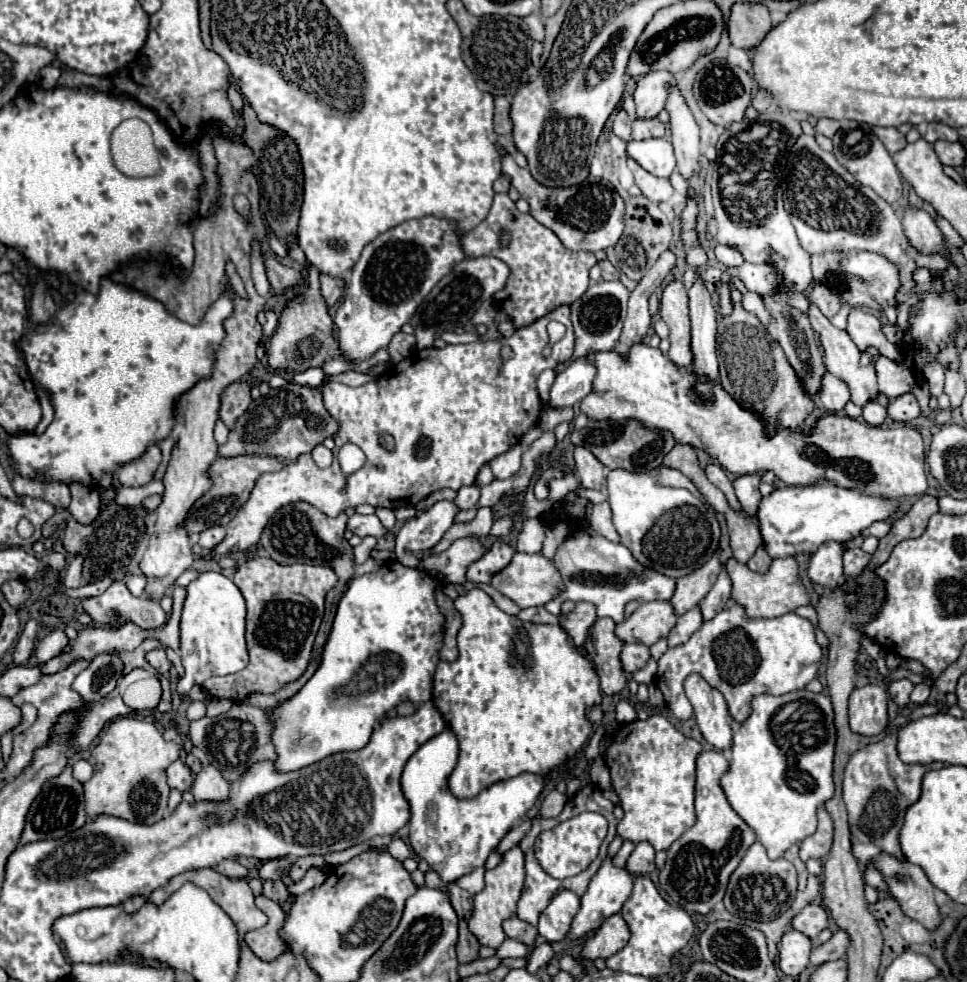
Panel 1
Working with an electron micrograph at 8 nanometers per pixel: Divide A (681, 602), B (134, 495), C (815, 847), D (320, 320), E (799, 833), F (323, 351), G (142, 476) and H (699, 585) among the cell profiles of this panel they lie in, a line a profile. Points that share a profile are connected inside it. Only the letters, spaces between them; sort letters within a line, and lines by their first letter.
A H
B
C
D F
E
G

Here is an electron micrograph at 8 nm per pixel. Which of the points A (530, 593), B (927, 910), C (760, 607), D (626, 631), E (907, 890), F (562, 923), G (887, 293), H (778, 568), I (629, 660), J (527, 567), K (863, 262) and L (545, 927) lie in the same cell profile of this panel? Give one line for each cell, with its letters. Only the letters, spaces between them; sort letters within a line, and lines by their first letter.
A J
B E
C H
D
F L
G K
I

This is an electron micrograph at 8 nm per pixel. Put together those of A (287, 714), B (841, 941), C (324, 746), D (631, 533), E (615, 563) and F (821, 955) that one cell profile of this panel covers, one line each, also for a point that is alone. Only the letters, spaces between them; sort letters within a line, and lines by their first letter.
A C
B F
D
E

